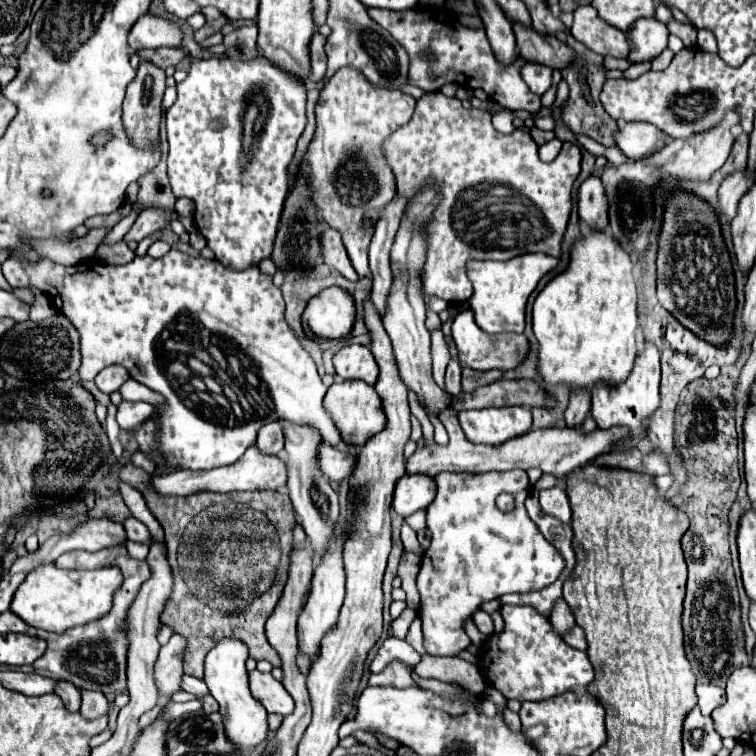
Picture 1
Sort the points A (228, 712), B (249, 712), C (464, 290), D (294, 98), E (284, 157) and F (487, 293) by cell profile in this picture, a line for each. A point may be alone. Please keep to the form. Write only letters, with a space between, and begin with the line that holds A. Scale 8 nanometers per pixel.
A B
C
D E
F

